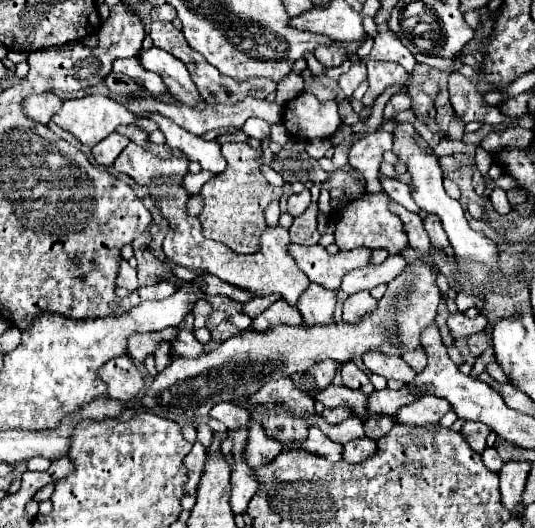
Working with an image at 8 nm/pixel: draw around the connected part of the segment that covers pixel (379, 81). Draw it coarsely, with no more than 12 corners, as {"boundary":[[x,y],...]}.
{"boundary":[[367,60],[369,90],[371,106],[383,90],[411,84],[413,74],[395,62]]}

